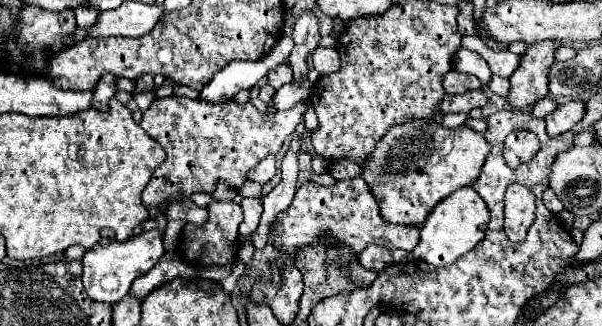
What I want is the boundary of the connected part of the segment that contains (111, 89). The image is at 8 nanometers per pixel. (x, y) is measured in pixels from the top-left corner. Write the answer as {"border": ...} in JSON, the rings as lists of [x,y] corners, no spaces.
{"border":[[[105,73],[99,79],[99,83],[95,85],[95,89],[93,89],[93,103],[91,103],[93,109],[105,111],[109,107],[109,99],[115,95],[115,91],[117,91],[117,87],[115,87],[115,75]]]}

